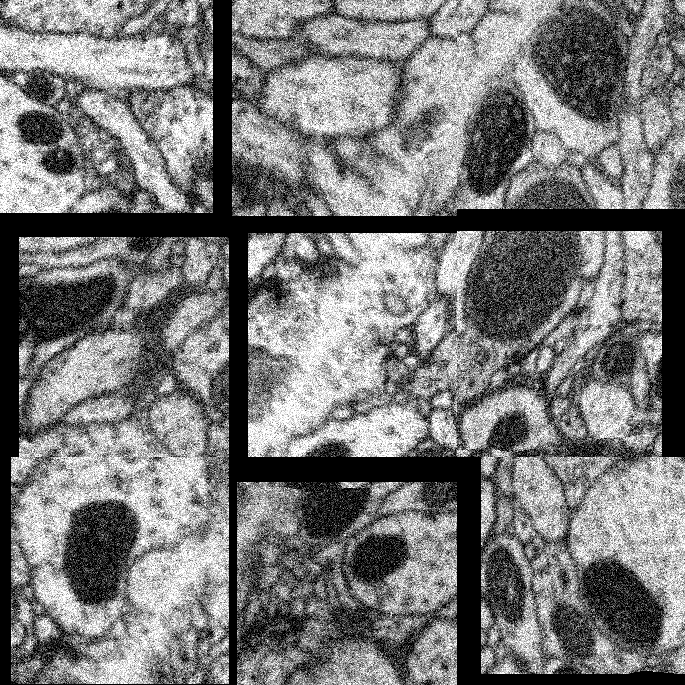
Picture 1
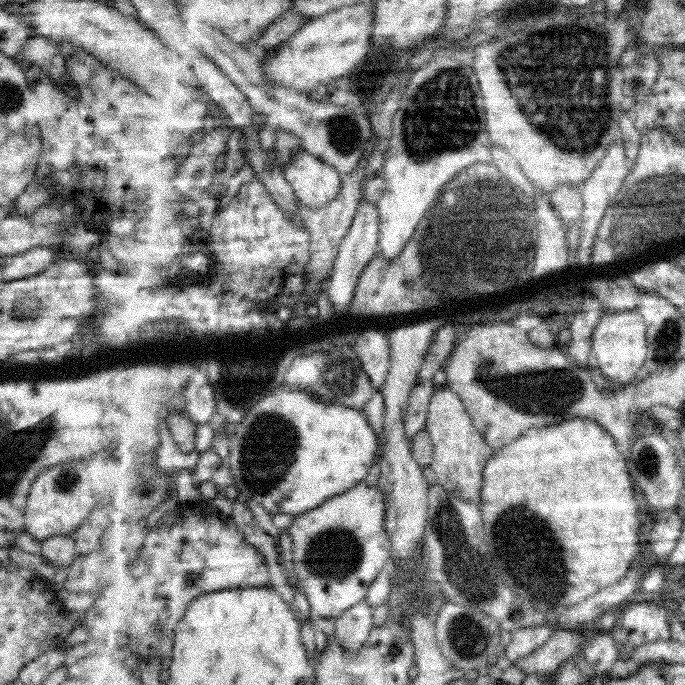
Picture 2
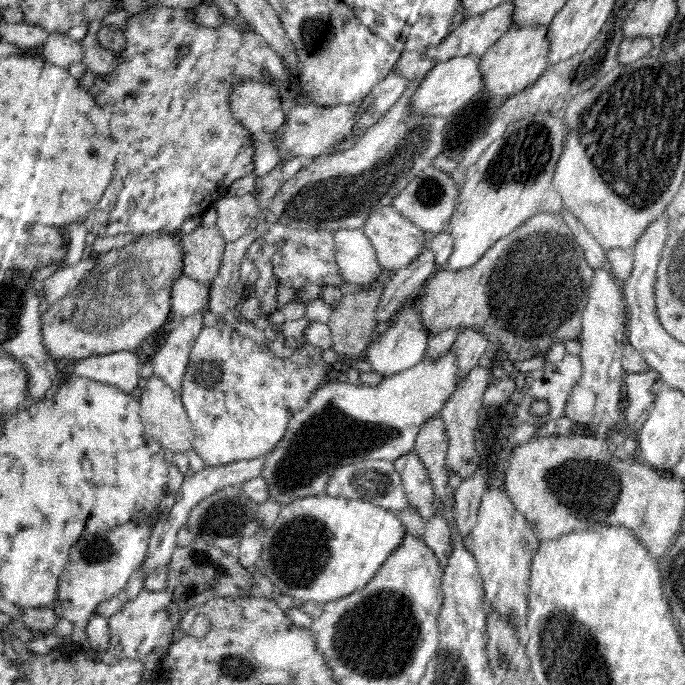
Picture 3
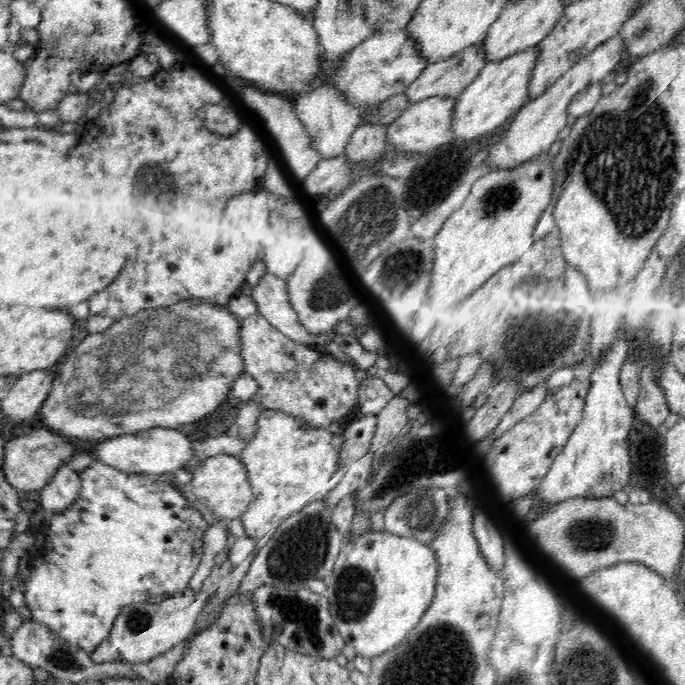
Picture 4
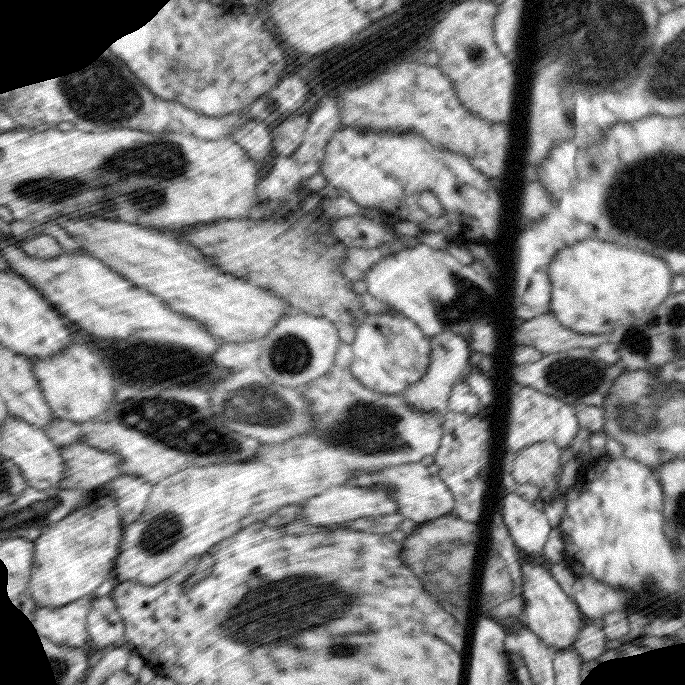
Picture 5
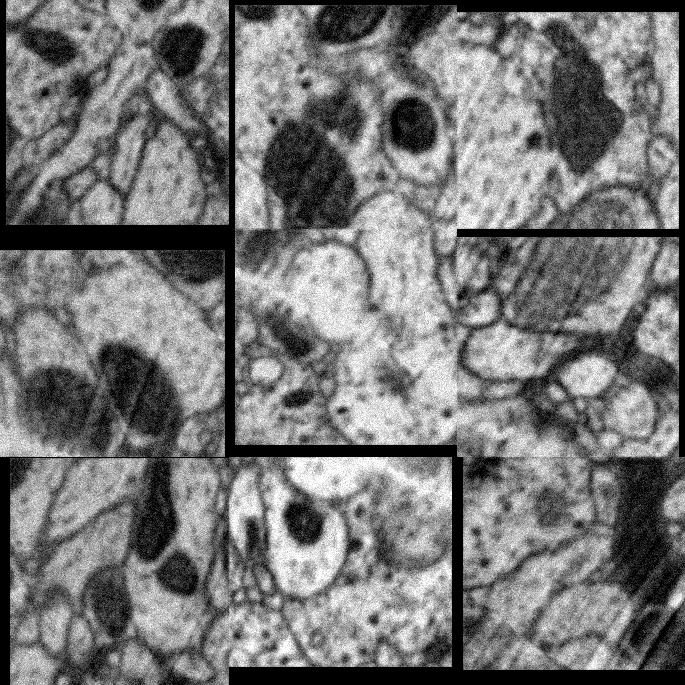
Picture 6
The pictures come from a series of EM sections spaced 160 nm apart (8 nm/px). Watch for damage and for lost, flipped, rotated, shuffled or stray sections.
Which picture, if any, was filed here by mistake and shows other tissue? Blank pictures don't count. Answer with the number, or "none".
none

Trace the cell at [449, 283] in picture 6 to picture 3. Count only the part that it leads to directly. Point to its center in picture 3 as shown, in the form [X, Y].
[417, 485]

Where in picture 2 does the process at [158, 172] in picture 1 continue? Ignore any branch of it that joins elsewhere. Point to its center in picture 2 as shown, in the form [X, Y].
[41, 52]

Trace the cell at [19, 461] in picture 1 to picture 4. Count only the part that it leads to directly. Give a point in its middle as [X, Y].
[30, 461]

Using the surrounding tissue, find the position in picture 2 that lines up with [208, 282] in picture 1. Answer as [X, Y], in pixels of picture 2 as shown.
[125, 249]

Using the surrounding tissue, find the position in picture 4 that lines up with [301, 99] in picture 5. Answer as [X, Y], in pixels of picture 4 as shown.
[642, 388]

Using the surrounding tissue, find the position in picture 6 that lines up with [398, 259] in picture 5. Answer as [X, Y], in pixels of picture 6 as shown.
[218, 30]

